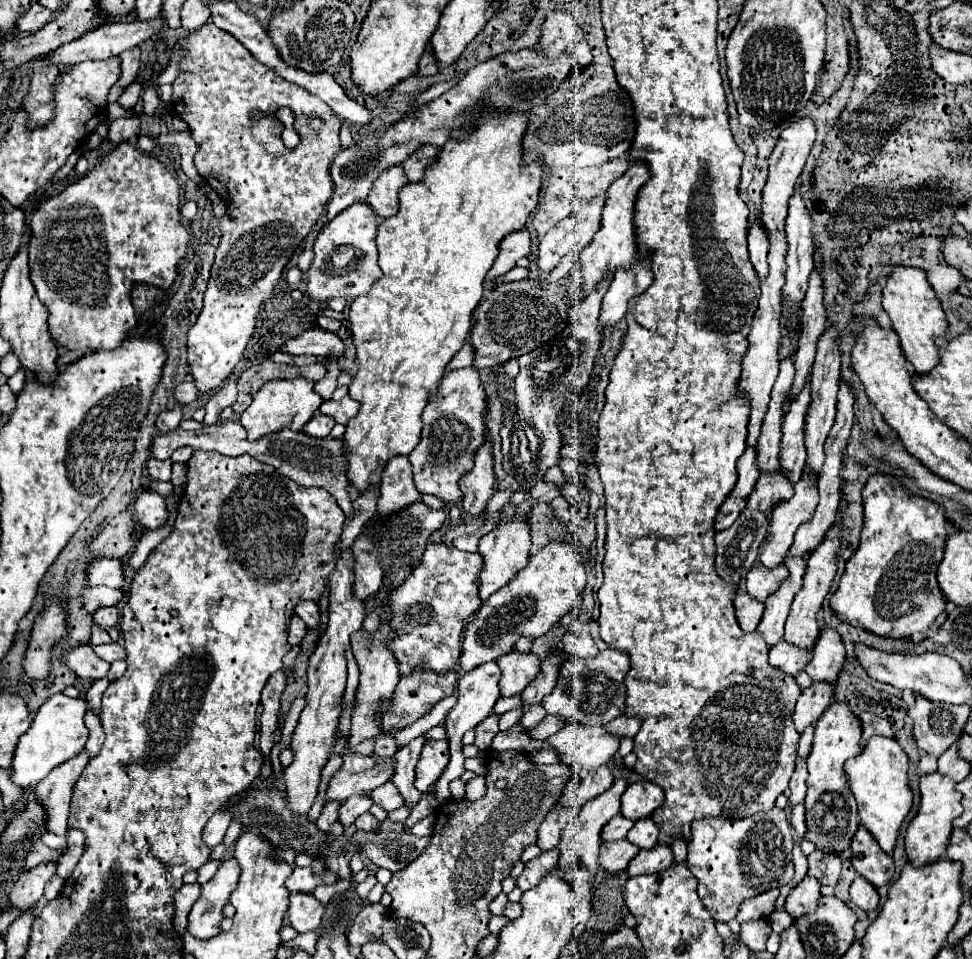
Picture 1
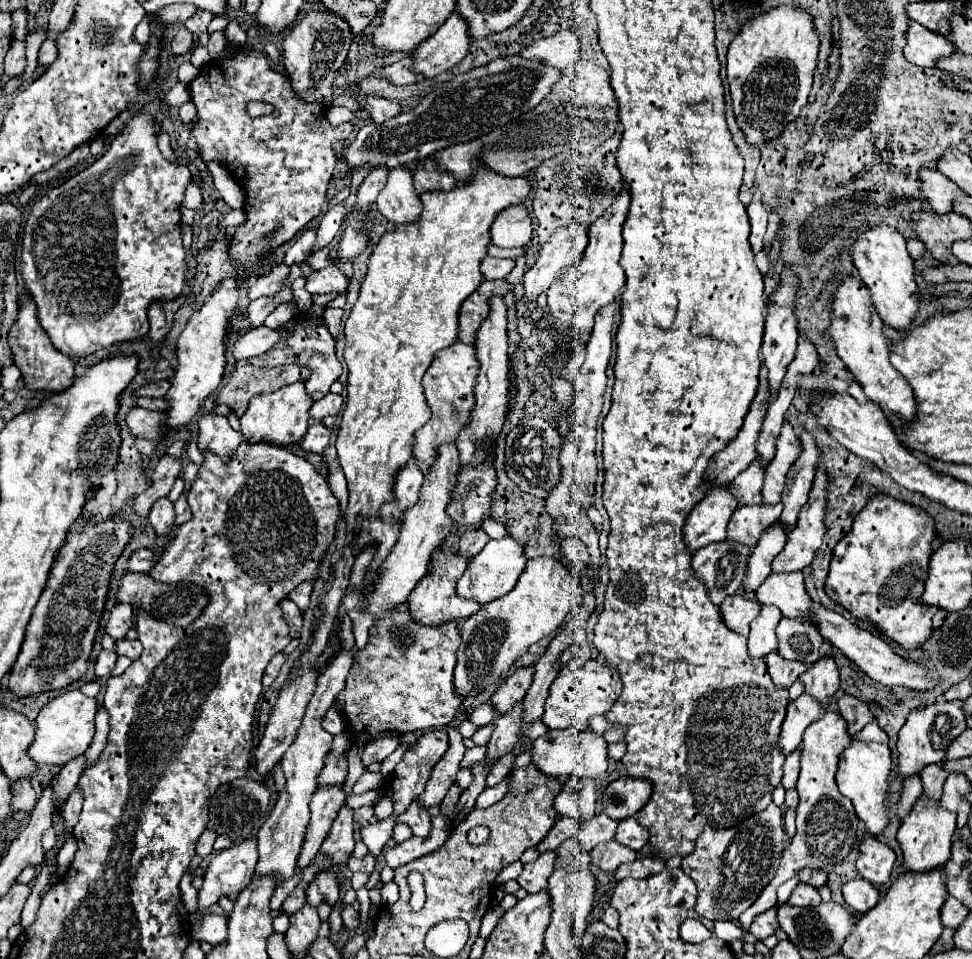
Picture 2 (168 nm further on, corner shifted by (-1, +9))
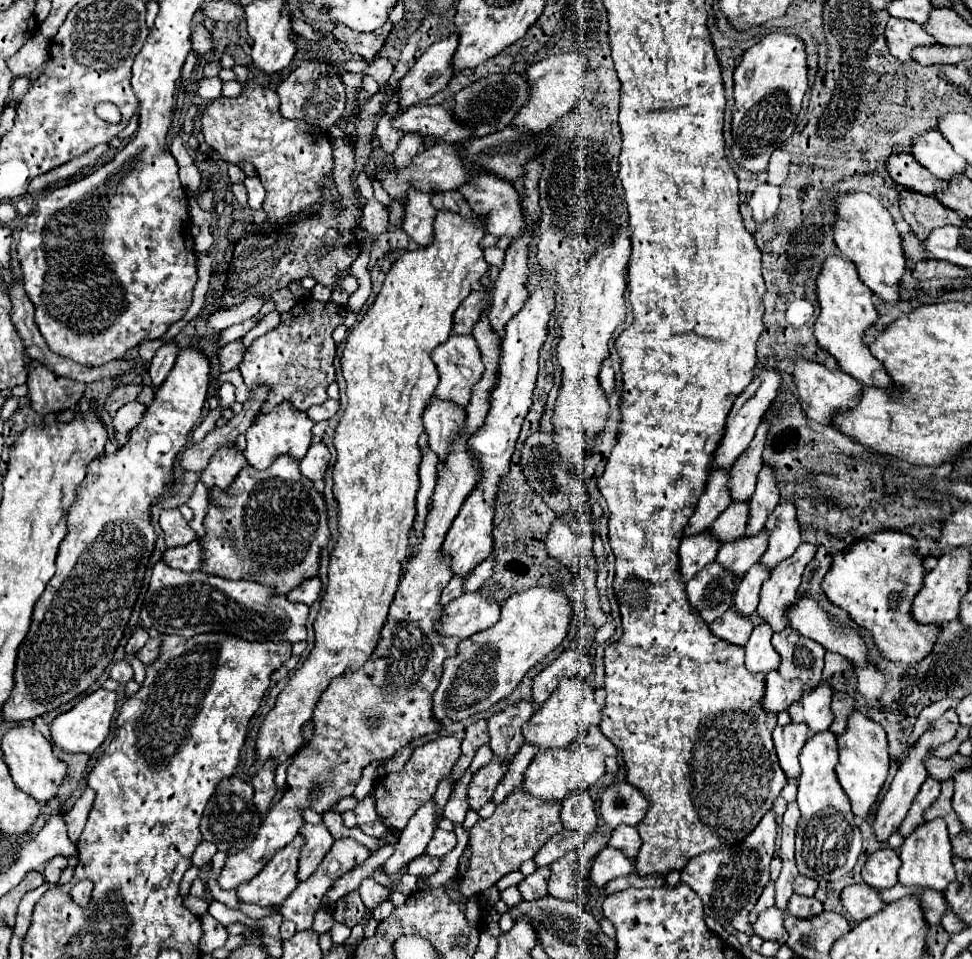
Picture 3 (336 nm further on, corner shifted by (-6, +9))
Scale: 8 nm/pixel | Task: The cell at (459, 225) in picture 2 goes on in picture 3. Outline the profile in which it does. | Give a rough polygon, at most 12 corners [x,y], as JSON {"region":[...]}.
{"region":[[438,211],[340,365],[340,513],[314,649],[258,731],[280,767],[372,655],[416,517],[430,359],[488,269]]}

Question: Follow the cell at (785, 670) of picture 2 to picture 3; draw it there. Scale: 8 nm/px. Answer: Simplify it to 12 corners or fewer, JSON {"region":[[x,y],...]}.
{"region":[[778,671],[766,675],[762,707],[786,711],[800,701],[800,681],[784,681]]}

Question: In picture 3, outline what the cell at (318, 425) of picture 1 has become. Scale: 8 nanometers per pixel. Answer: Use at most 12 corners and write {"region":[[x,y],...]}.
{"region":[[312,443],[300,461],[300,473],[310,481],[324,479],[328,449]]}

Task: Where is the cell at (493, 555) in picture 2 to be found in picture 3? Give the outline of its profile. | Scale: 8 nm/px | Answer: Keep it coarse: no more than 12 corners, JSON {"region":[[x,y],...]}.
{"region":[[466,593],[444,607],[434,629],[466,639],[492,627],[500,605]]}

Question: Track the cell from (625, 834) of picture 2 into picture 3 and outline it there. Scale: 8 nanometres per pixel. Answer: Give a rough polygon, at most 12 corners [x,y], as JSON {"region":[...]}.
{"region":[[620,825],[608,845],[634,861],[640,849],[636,827]]}

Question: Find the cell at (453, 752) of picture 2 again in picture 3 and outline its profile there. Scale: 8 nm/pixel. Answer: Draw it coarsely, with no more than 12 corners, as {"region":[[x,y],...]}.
{"region":[[434,801],[416,811],[382,867],[398,875],[424,849],[436,829]]}

